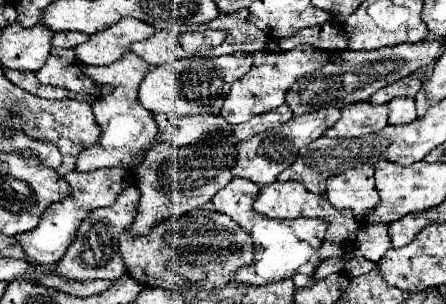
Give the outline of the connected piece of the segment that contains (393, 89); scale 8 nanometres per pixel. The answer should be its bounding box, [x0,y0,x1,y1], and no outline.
[369,75,421,105]

